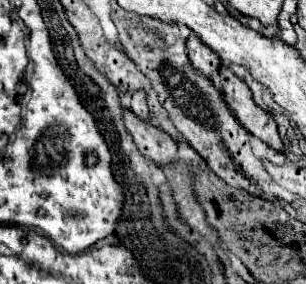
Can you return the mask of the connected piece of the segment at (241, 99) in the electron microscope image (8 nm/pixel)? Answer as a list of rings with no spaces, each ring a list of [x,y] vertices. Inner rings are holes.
[[[221,67],[219,71],[223,89],[225,89],[225,103],[231,109],[231,113],[237,117],[237,121],[257,139],[261,139],[269,149],[283,153],[283,143],[281,137],[277,133],[277,123],[273,119],[271,113],[267,113],[265,109],[261,109],[259,105],[255,105],[253,97],[251,97],[251,89],[239,79],[235,77],[227,67]]]

